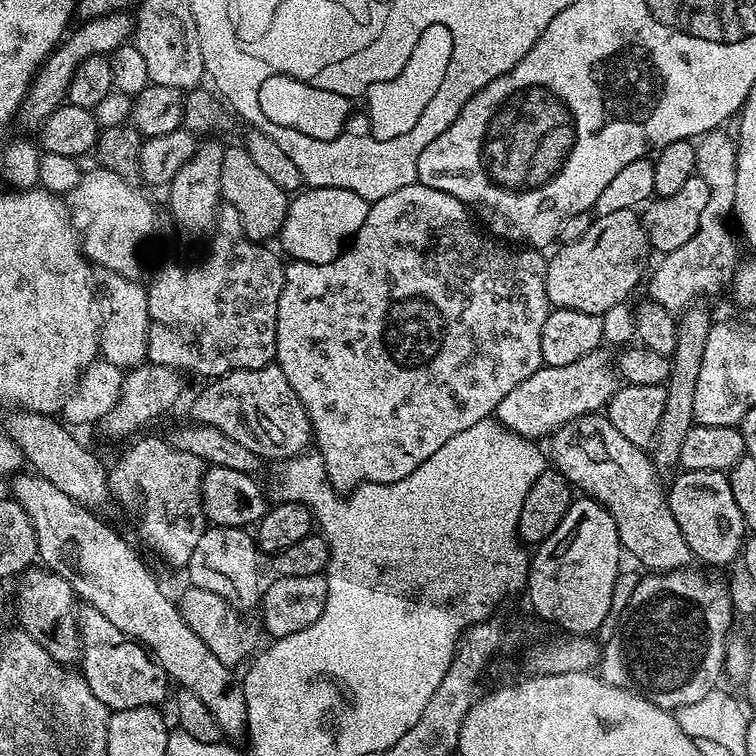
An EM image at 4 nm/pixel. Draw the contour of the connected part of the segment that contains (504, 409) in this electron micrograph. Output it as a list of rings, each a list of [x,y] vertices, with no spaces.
[[[597,350],[586,354],[586,358],[578,358],[578,362],[570,362],[570,366],[542,366],[526,382],[518,382],[502,402],[498,402],[494,416],[499,420],[503,428],[509,428],[514,434],[526,437],[527,440],[540,442],[540,439],[551,437],[552,433],[558,431],[561,426],[568,424],[571,420],[577,420],[579,416],[590,416],[607,409],[610,398],[614,391],[614,360]]]

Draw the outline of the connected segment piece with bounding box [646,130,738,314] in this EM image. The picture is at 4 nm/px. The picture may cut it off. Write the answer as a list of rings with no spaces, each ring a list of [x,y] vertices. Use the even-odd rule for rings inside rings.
[[[717,130],[714,132],[706,132],[703,136],[699,137],[695,141],[696,145],[696,175],[702,178],[702,182],[706,182],[706,187],[709,190],[709,198],[706,201],[706,206],[702,209],[702,218],[698,222],[698,230],[694,234],[694,238],[690,238],[690,242],[686,242],[683,246],[678,246],[678,250],[674,250],[673,252],[663,253],[659,257],[660,265],[657,266],[656,269],[653,267],[651,269],[650,275],[646,280],[646,288],[648,284],[648,292],[647,295],[657,304],[658,307],[663,308],[665,312],[669,314],[679,314],[684,311],[686,308],[693,307],[697,303],[696,300],[699,296],[716,296],[720,291],[727,289],[729,285],[732,283],[733,276],[736,275],[736,270],[738,267],[738,255],[736,256],[736,240],[732,237],[732,228],[734,232],[734,213],[736,211],[736,207],[734,206],[734,186],[736,185],[736,140],[733,137],[728,137],[724,130]]]

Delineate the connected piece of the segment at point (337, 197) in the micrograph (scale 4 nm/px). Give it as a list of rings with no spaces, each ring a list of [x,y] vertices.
[[[309,187],[295,193],[288,203],[286,218],[280,228],[278,242],[283,250],[289,255],[289,259],[312,262],[315,265],[324,265],[334,257],[339,256],[345,244],[355,237],[357,230],[366,220],[366,214],[371,208],[370,202],[361,195],[354,194],[350,190],[342,190],[341,187]]]

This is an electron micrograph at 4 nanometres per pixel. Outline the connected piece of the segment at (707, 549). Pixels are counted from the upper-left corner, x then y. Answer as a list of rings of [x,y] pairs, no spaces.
[[[710,470],[681,471],[679,475],[666,495],[670,514],[674,514],[674,522],[678,522],[678,530],[682,530],[682,538],[686,538],[693,557],[704,566],[735,561],[744,547],[746,529],[742,510],[738,510],[738,502],[734,502],[727,475]]]

